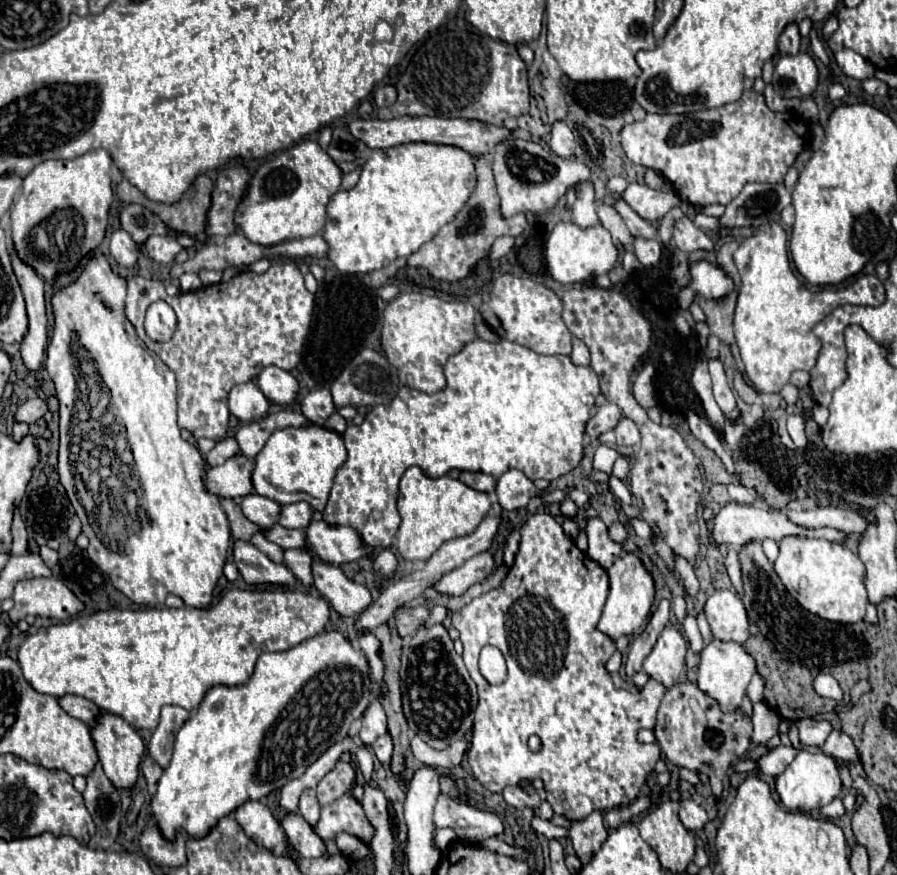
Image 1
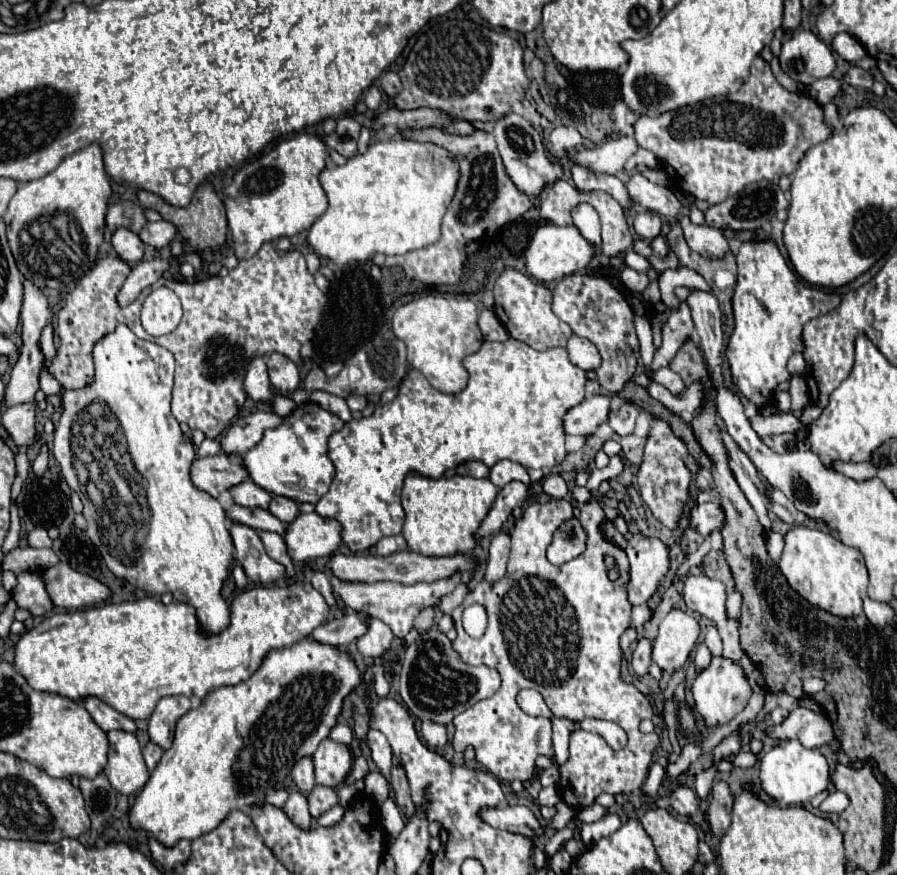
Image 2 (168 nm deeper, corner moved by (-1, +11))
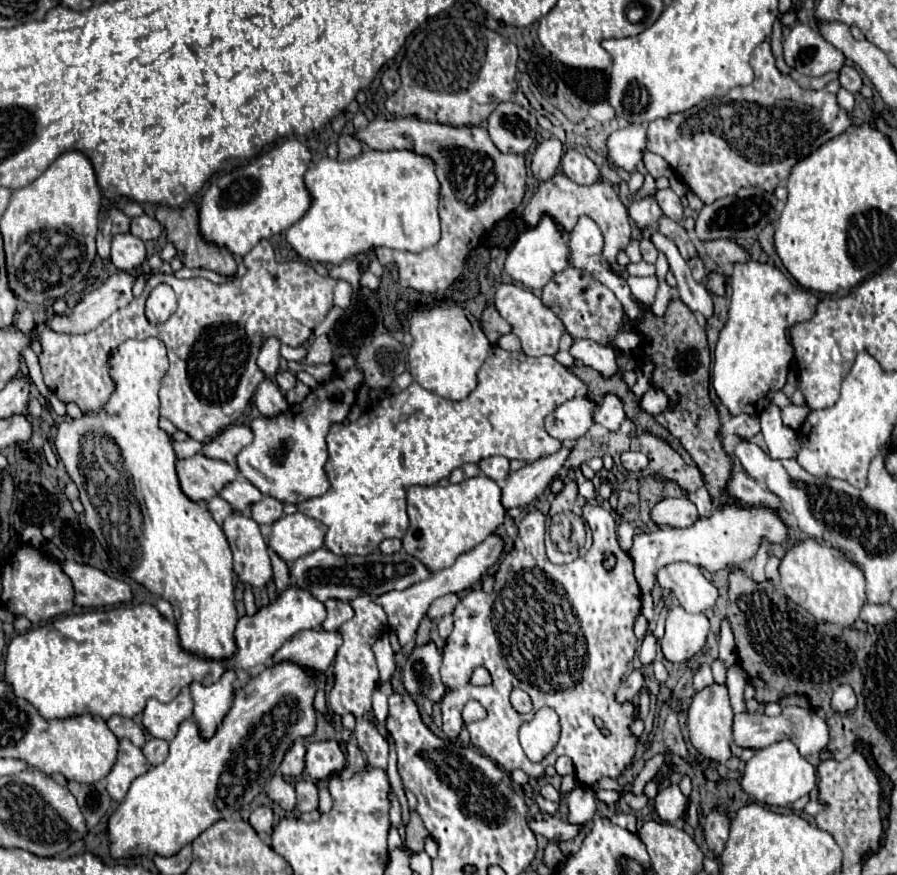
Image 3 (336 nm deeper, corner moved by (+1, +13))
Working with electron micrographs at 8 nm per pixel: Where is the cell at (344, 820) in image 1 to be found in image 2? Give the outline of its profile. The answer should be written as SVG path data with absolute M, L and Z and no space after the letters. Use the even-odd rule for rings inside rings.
M315 786L315 790L311 792L311 796L307 800L309 800L309 812L313 818L319 818L321 814L325 814L327 810L331 810L333 806L339 804L337 792L327 786Z

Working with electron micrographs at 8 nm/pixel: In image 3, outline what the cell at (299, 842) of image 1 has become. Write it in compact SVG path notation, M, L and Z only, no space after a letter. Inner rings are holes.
M275 774L269 784L267 784L267 796L279 804L285 812L293 812L295 806L297 806L297 800L295 800L295 790L293 790L293 784L287 782L281 774Z

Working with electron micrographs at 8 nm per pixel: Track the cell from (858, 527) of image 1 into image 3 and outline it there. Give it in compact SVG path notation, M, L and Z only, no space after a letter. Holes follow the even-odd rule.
M745 472L731 474L727 482L727 494L743 502L761 502L761 506L773 506L775 510L781 510L781 518L787 518L787 512L783 510L783 502L773 492L753 482L753 478L749 478Z

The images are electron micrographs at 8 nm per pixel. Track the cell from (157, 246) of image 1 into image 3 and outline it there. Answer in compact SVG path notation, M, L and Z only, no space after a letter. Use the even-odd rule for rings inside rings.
M147 214L131 218L131 234L137 236L137 238L141 238L143 242L157 240L157 236L161 234L161 230L163 230L161 224L155 218L147 216Z

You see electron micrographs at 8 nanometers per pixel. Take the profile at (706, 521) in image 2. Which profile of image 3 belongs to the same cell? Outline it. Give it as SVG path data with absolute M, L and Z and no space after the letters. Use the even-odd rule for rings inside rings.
M663 498L651 510L651 520L657 526L685 528L697 520L697 508L687 498Z

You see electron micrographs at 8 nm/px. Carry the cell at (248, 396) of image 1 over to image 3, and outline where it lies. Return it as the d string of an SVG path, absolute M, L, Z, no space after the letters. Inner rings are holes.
M269 336L267 342L263 344L261 352L259 352L257 364L259 364L259 368L265 372L267 378L273 378L273 376L277 374L277 370L279 370L279 358L281 358L281 356L279 356L279 348L281 348L279 338Z

